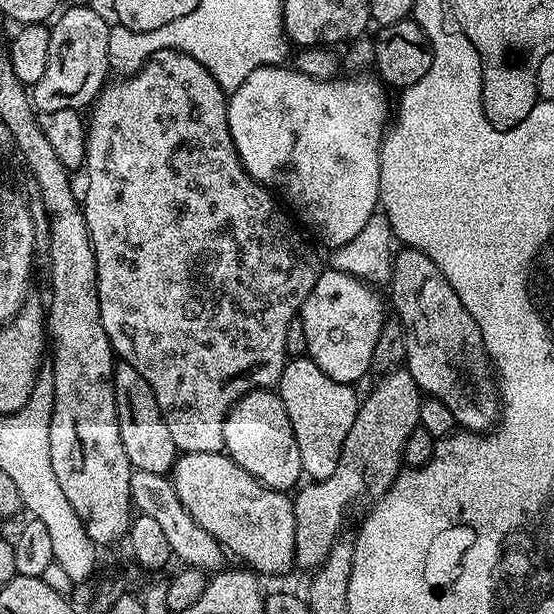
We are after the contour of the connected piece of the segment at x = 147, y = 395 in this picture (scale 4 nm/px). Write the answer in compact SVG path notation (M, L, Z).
M118 362L114 371L114 395L118 409L118 428L121 432L121 443L132 468L158 475L170 474L175 466L177 452L170 436L169 427L161 417L160 406L149 383L128 363Z

